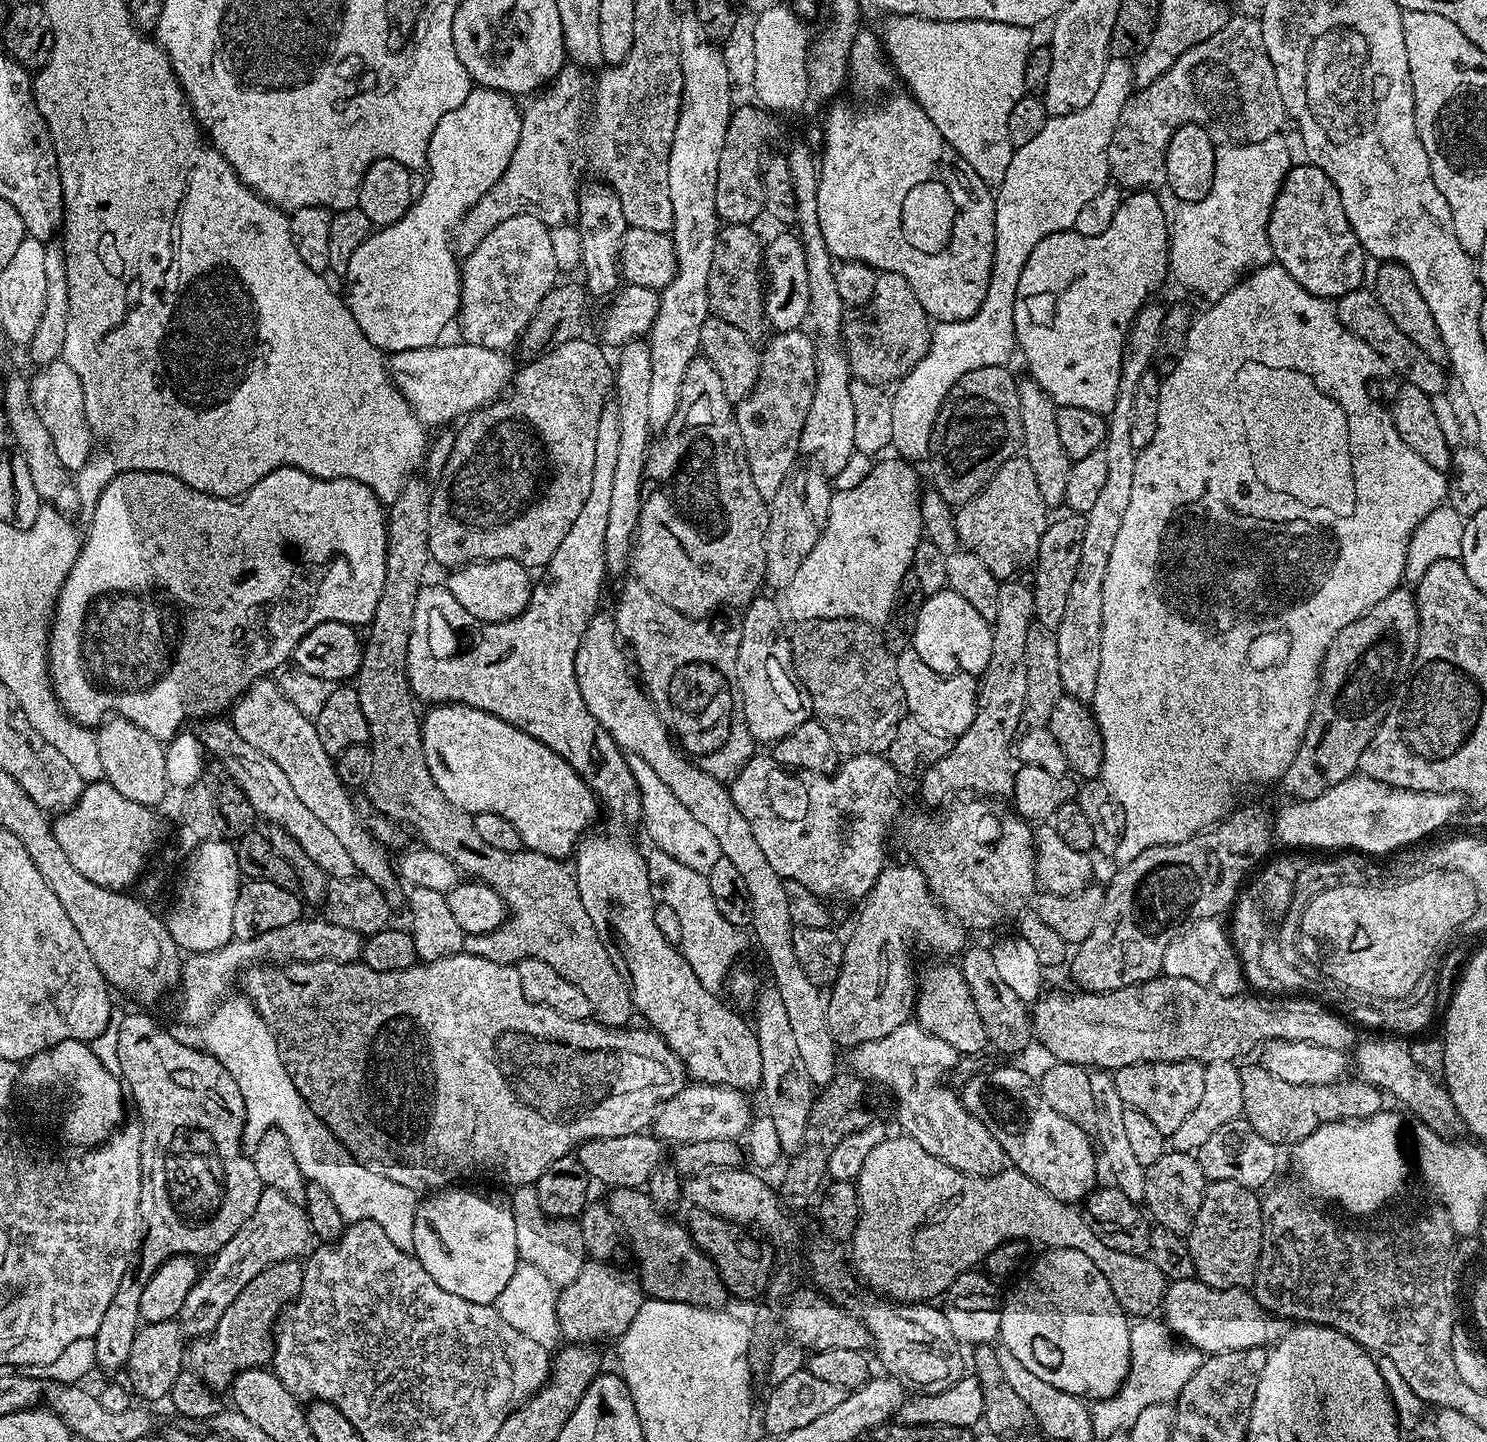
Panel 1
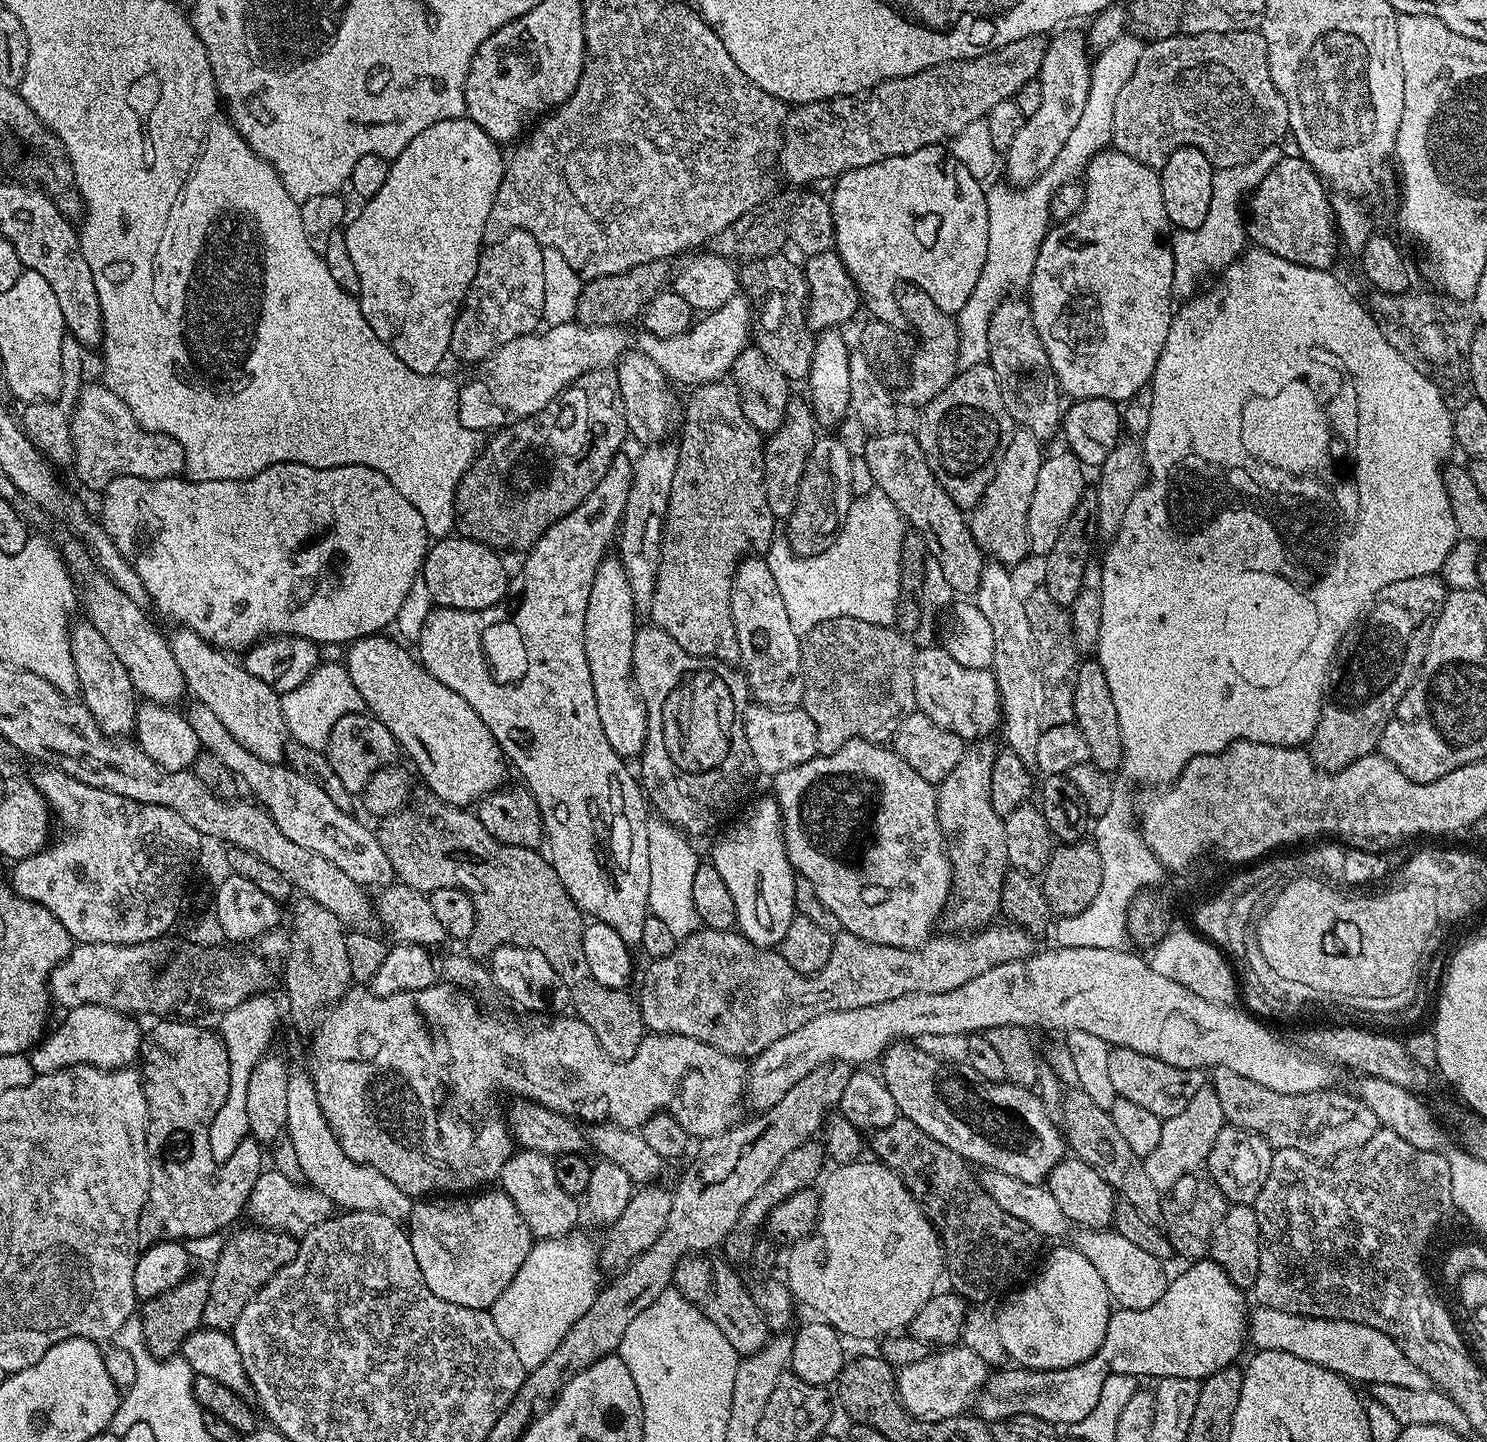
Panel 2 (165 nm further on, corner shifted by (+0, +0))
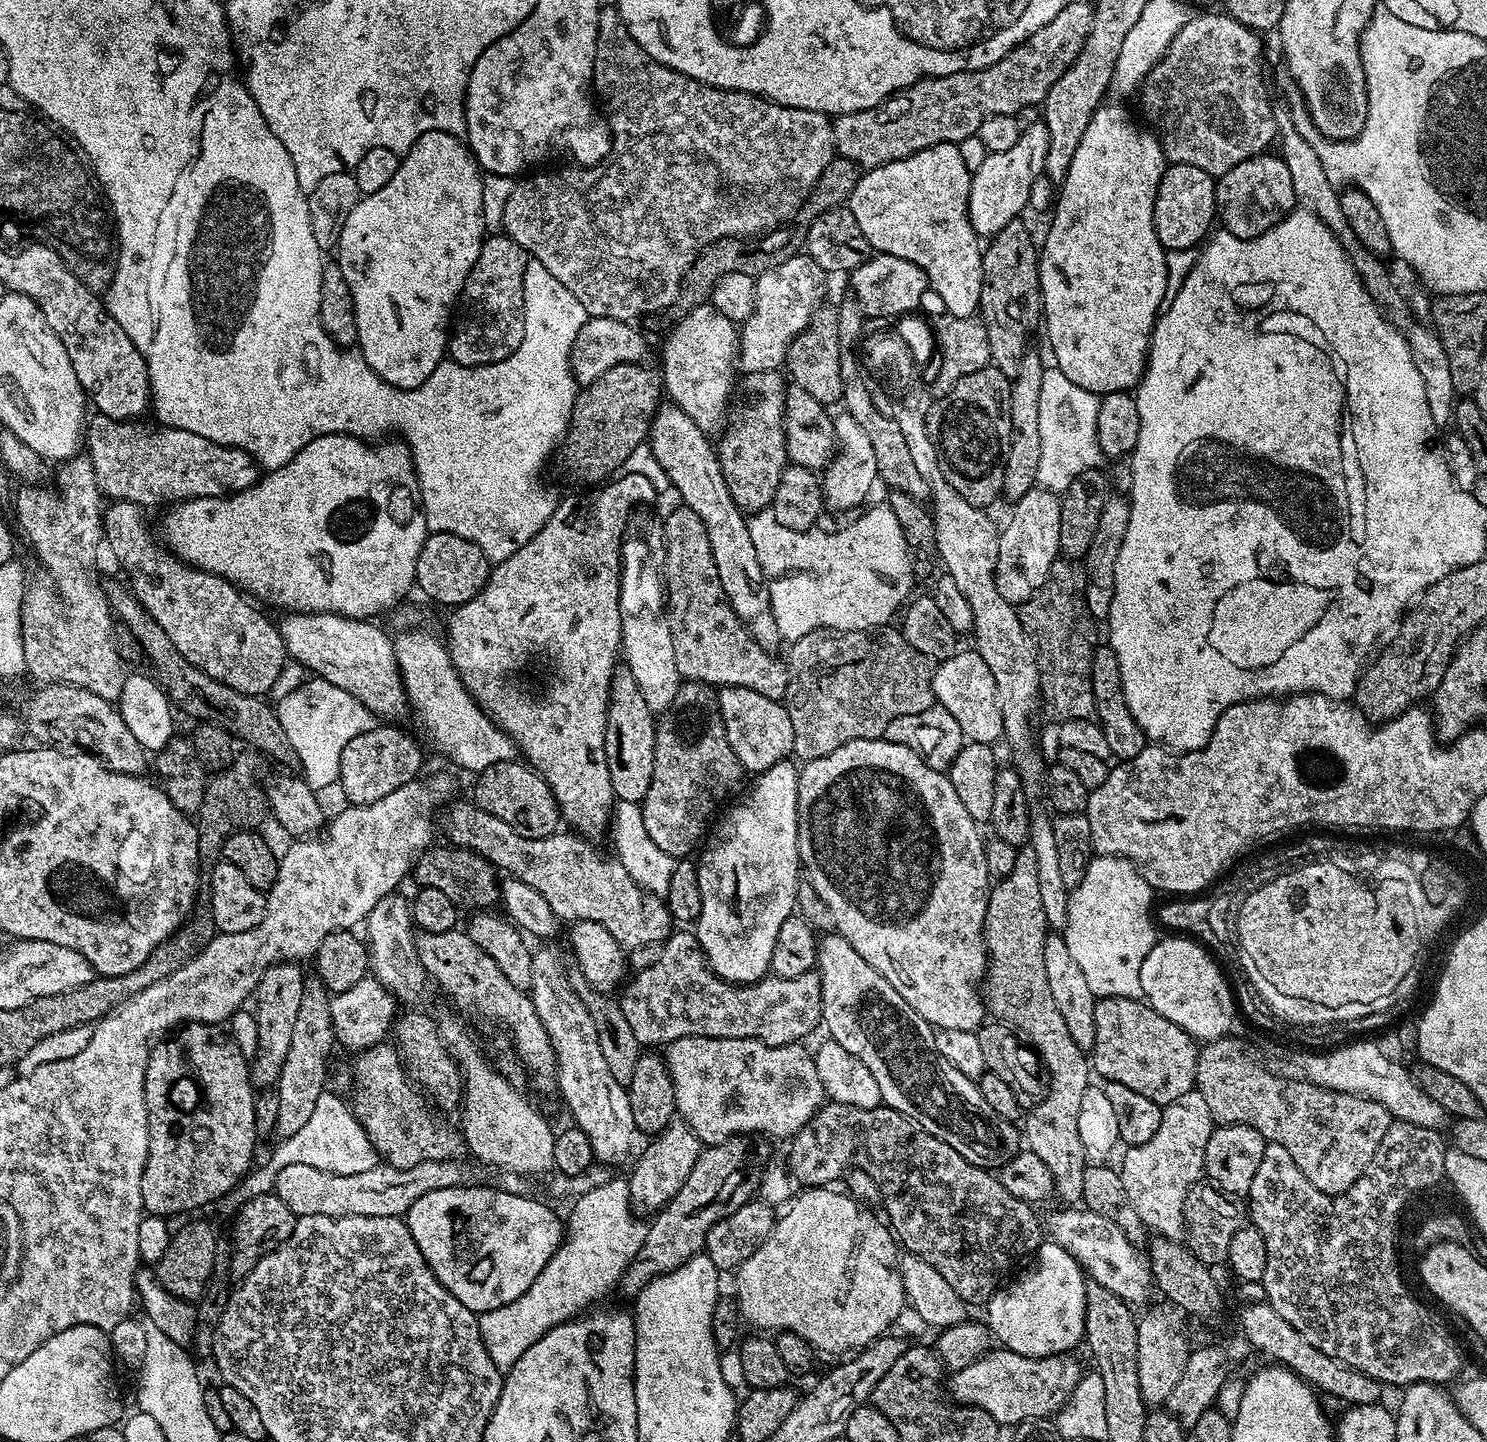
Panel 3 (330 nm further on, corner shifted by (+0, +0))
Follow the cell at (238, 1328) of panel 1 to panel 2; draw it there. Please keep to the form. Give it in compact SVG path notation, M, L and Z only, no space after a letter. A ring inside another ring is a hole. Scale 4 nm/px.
M237 1227L231 1233L233 1236L225 1242L216 1269L210 1272L210 1294L206 1294L206 1310L202 1321L205 1328L231 1330L242 1310L246 1310L246 1302L250 1302L250 1298L258 1294L258 1290L262 1290L262 1286L266 1286L266 1282L270 1282L270 1278L274 1278L274 1274L278 1274L278 1270L282 1270L298 1254L300 1240L289 1232L251 1227Z

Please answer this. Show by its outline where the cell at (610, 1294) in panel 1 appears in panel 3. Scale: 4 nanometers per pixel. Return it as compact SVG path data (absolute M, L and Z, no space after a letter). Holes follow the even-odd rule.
M674 1118L667 1127L659 1133L639 1156L631 1174L628 1174L628 1189L631 1194L633 1209L640 1214L654 1214L678 1194L682 1183L690 1176L702 1151L702 1145L692 1128L684 1120Z

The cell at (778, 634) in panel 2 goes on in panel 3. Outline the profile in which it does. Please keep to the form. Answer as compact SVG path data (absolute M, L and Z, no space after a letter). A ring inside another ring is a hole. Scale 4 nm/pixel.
M671 402L661 403L655 412L651 413L648 426L646 443L651 448L654 458L658 458L658 464L662 470L666 470L666 478L669 485L680 491L683 503L706 526L706 534L710 538L710 550L714 554L714 566L718 566L718 582L722 582L722 590L728 596L728 601L733 610L738 614L738 618L748 628L748 633L762 646L766 652L775 653L776 647L782 644L782 637L778 630L778 622L772 613L770 606L770 594L762 570L758 566L758 554L754 554L754 542L750 542L750 530L745 513L736 505L730 490L726 486L726 478L722 474L720 457L717 449L710 441L709 433L703 432L694 418L686 414L678 405Z

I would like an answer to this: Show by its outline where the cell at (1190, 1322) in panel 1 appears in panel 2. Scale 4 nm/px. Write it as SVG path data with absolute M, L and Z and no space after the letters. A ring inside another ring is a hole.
M1263 1306L1247 1313L1247 1339L1253 1349L1265 1352L1278 1350L1286 1354L1294 1354L1294 1358L1302 1358L1314 1366L1322 1366L1326 1370L1336 1372L1349 1382L1361 1380L1365 1386L1389 1384L1390 1386L1406 1386L1406 1390L1426 1390L1430 1381L1406 1354L1402 1354L1400 1344L1394 1338L1382 1334L1382 1330L1374 1330L1374 1326L1366 1326L1349 1320L1327 1320L1313 1316L1299 1316L1282 1310L1274 1310Z

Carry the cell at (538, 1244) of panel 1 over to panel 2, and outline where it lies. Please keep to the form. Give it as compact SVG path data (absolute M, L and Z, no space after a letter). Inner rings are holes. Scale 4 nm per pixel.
M527 1150L513 1151L512 1156L502 1166L498 1177L499 1187L518 1206L518 1214L526 1222L536 1240L557 1240L569 1237L577 1231L582 1216L582 1204L577 1197L566 1194L562 1186L558 1186L558 1178L554 1175L553 1157L541 1152Z

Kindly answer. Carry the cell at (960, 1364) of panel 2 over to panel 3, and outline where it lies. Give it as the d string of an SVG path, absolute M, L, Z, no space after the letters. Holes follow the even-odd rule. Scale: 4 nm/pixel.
M1003 1346L993 1347L978 1362L970 1362L966 1370L951 1373L946 1388L958 1404L970 1404L986 1410L1001 1426L1015 1426L1027 1420L1042 1420L1060 1411L1068 1395L1080 1380L1082 1367L1075 1355L1026 1358Z

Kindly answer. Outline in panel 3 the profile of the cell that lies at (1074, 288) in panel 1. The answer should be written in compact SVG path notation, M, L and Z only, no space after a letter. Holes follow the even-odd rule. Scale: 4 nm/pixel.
M1105 102L1090 118L1086 126L1086 134L1082 134L1082 142L1078 142L1078 150L1074 150L1074 158L1070 158L1070 170L1064 183L1059 185L1058 195L1051 213L1052 225L1044 236L1044 248L1039 249L1040 298L1042 301L1042 324L1048 327L1048 344L1052 347L1055 367L1082 386L1082 390L1090 390L1097 394L1106 392L1126 392L1135 389L1148 367L1148 347L1152 341L1152 331L1162 311L1162 298L1166 294L1168 271L1166 270L1166 250L1160 245L1158 234L1154 230L1154 202L1156 191L1162 182L1162 174L1166 167L1164 151L1159 139L1151 131L1143 132L1132 121L1132 116L1120 104Z

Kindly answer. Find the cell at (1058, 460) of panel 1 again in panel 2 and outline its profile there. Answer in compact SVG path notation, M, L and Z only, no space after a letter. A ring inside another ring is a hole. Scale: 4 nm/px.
M1009 298L999 304L987 330L988 363L998 374L1002 402L1019 427L1030 430L1042 442L1057 439L1062 428L1062 389L1050 366L1050 358L1034 326L1032 307L1025 299Z

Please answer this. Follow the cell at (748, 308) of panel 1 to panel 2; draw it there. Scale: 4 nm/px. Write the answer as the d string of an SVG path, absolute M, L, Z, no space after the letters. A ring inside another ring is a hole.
M777 254L775 256L767 256L765 260L754 260L747 265L748 273L743 273L742 280L748 283L748 288L752 291L751 299L753 301L760 300L760 312L758 308L758 323L754 328L754 344L755 347L762 350L762 354L766 354L766 358L770 358L770 362L774 362L774 366L778 366L778 370L782 370L782 374L787 376L789 381L796 382L796 380L803 381L810 370L810 362L814 358L814 346L816 345L816 336L811 328L808 326L808 287L806 286L806 278L804 277L803 267L799 263L795 264L792 260L787 260L784 254Z

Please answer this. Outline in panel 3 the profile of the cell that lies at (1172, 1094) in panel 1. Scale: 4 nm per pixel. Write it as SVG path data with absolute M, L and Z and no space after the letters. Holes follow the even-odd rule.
M1106 996L1096 1001L1094 1010L1094 1044L1090 1051L1090 1064L1104 1082L1122 1082L1129 1090L1135 1090L1150 1102L1161 1106L1178 1102L1182 1094L1193 1091L1196 1086L1196 1067L1200 1048L1186 1030L1174 1026L1162 1014L1158 1014L1143 999L1131 1000L1121 996Z

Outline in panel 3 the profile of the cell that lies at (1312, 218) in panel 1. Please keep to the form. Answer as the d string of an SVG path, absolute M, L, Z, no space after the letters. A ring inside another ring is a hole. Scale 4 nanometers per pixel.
M1261 154L1254 158L1246 158L1246 162L1238 162L1234 170L1226 170L1216 180L1216 215L1223 231L1234 234L1243 240L1269 232L1278 222L1282 222L1297 207L1294 194L1294 181L1290 179L1290 170L1286 170L1286 162L1278 154Z

